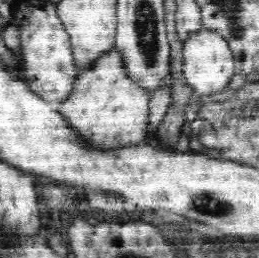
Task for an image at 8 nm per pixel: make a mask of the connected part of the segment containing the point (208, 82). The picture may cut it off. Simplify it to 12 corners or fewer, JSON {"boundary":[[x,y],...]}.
{"boundary":[[201,29],[183,45],[183,74],[199,96],[228,87],[227,41]]}

